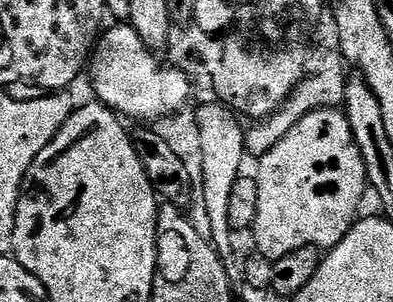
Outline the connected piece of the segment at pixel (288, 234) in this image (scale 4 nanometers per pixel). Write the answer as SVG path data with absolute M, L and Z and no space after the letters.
M340 108L315 110L299 119L290 133L260 157L256 165L259 207L251 230L251 241L256 252L262 253L271 262L300 249L334 249L362 212L361 200L367 194L363 155L356 145L351 125Z

